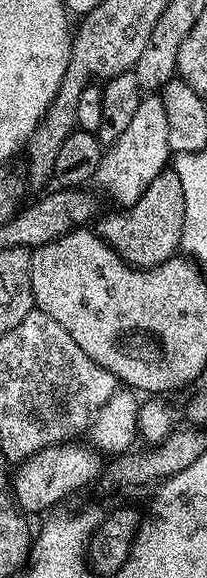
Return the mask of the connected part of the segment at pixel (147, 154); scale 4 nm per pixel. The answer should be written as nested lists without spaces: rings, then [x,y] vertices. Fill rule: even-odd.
[[[142,96],[139,111],[131,118],[131,127],[119,135],[119,139],[102,152],[97,168],[95,185],[109,197],[118,201],[118,206],[128,207],[135,204],[139,195],[151,187],[151,179],[167,168],[171,161],[171,150],[167,143],[167,111],[163,111],[160,96]]]

